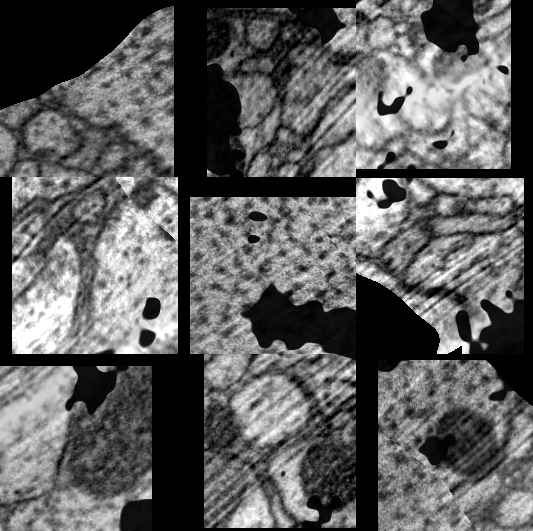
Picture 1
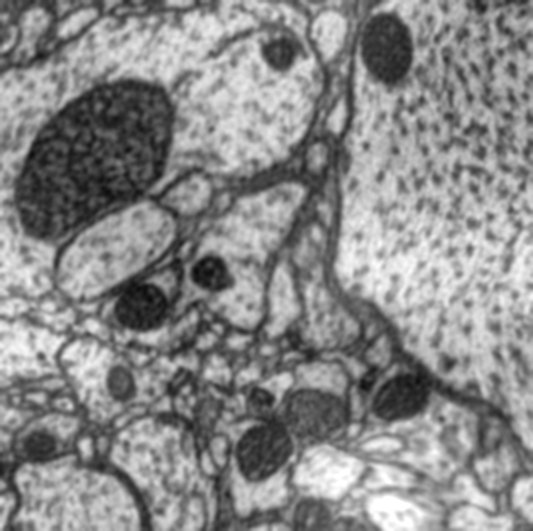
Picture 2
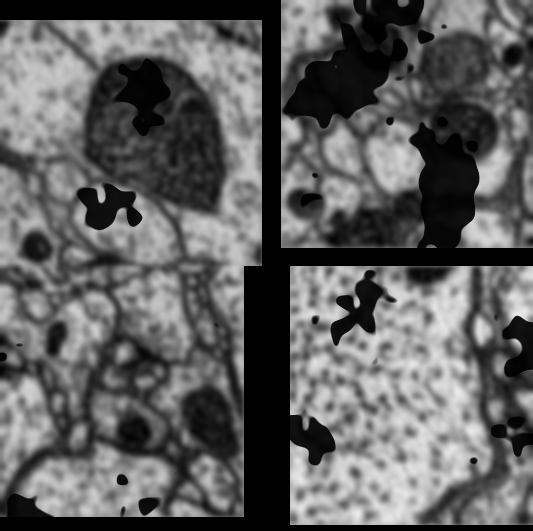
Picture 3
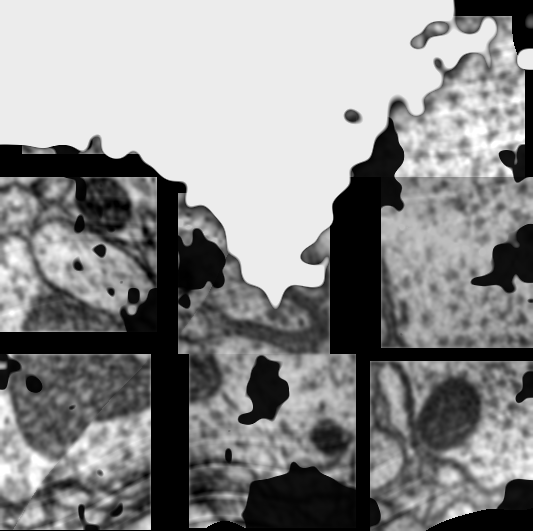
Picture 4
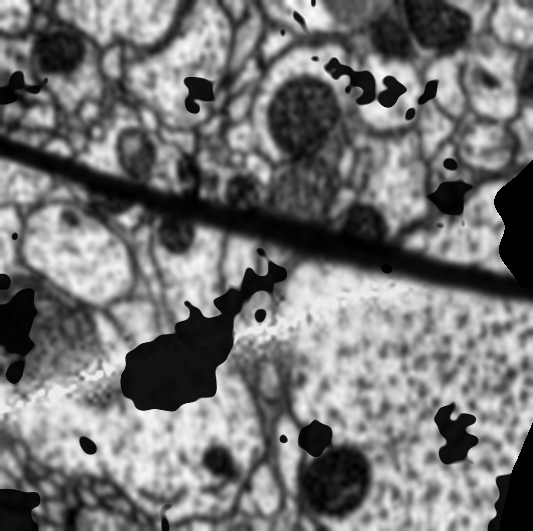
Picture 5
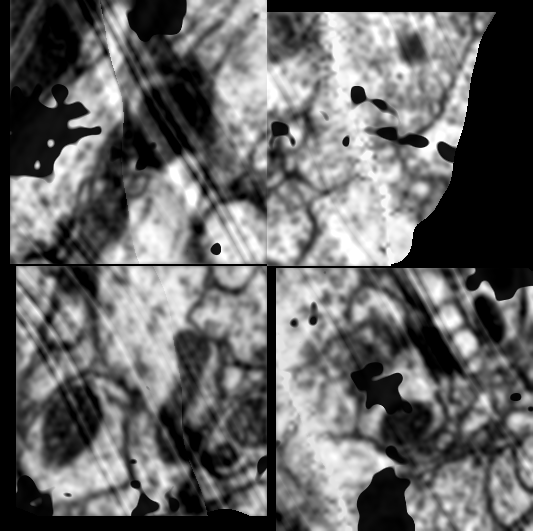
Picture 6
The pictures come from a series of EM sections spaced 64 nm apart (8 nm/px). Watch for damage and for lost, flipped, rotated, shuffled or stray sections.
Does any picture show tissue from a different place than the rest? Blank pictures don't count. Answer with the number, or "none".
6

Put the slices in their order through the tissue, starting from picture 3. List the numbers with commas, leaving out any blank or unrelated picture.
3, 2, 4, 5, 1

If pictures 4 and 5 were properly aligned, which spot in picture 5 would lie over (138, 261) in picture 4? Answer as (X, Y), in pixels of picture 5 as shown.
(129, 245)

